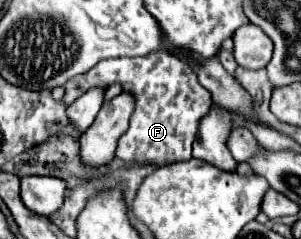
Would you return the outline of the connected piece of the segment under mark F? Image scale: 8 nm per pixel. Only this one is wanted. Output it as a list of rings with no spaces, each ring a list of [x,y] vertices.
[[[152,52],[142,58],[110,58],[96,64],[90,72],[68,80],[64,102],[72,104],[90,86],[108,88],[108,84],[120,82],[124,90],[136,96],[136,108],[130,118],[130,128],[118,142],[116,156],[132,164],[172,164],[192,158],[192,142],[198,134],[198,122],[210,110],[212,98],[206,88],[200,86],[196,72],[190,64],[168,52]]]

